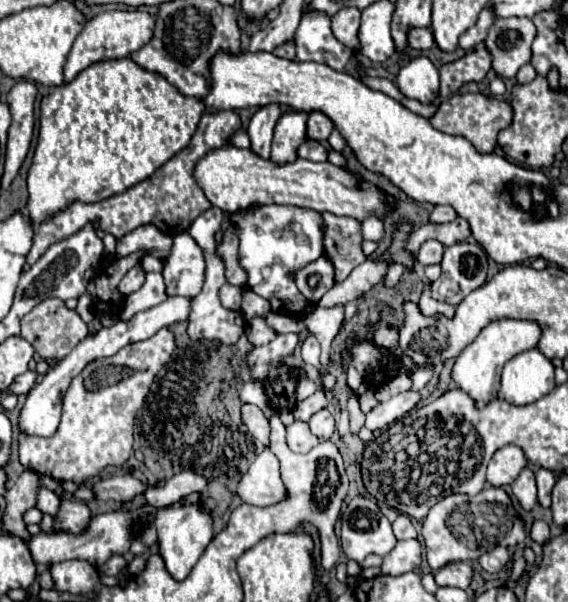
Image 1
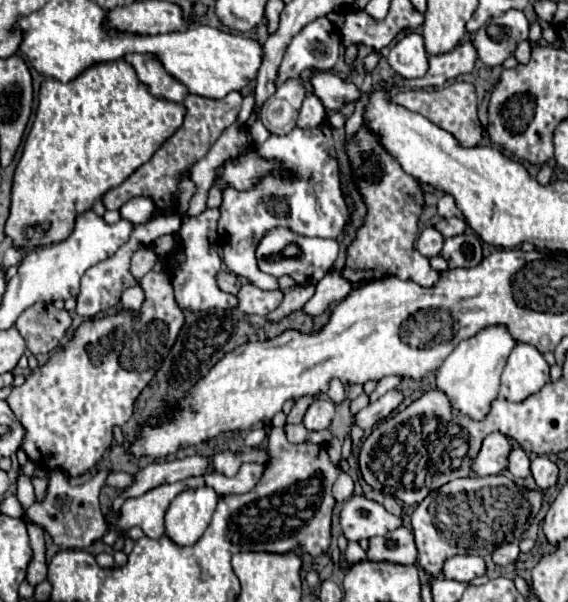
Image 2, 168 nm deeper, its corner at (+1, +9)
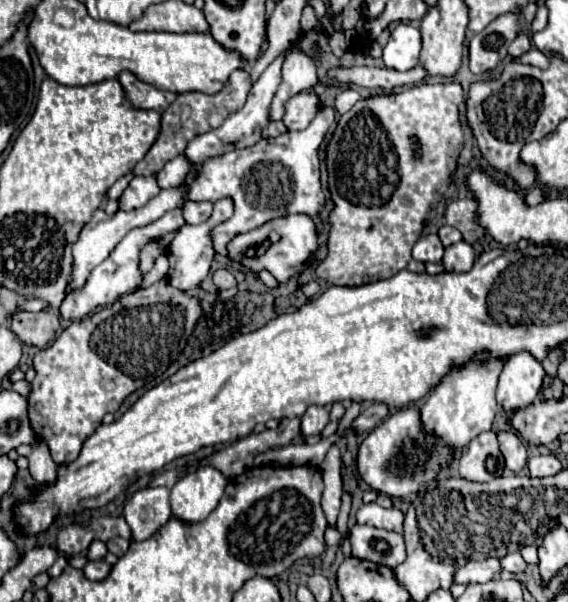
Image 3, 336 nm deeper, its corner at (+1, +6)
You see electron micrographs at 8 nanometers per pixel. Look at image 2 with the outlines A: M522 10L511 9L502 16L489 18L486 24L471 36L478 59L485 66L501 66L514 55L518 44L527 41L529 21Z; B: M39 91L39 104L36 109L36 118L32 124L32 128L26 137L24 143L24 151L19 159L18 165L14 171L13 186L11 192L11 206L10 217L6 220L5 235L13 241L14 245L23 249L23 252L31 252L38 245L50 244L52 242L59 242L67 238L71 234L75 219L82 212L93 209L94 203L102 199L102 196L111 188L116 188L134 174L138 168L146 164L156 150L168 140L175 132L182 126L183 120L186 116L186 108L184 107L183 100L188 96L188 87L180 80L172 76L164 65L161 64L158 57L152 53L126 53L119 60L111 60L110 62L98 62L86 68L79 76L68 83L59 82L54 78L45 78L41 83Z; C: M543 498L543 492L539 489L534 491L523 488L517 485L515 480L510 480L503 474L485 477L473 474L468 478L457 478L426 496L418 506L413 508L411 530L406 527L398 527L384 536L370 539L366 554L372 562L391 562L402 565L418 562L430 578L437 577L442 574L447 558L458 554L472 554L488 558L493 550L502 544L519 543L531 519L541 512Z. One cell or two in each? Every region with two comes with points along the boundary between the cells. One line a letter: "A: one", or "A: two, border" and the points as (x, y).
A: one
B: two, border (123, 56), (133, 67), (137, 77), (154, 95), (182, 103)
C: two, border (412, 530), (417, 550), (417, 561)

